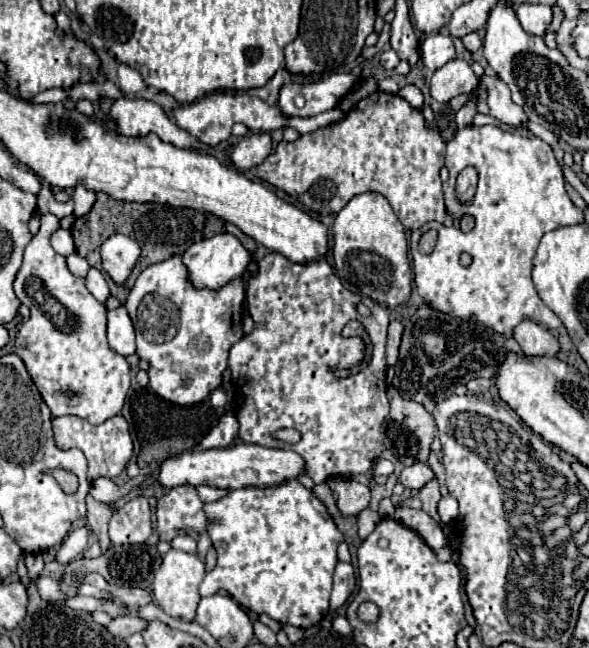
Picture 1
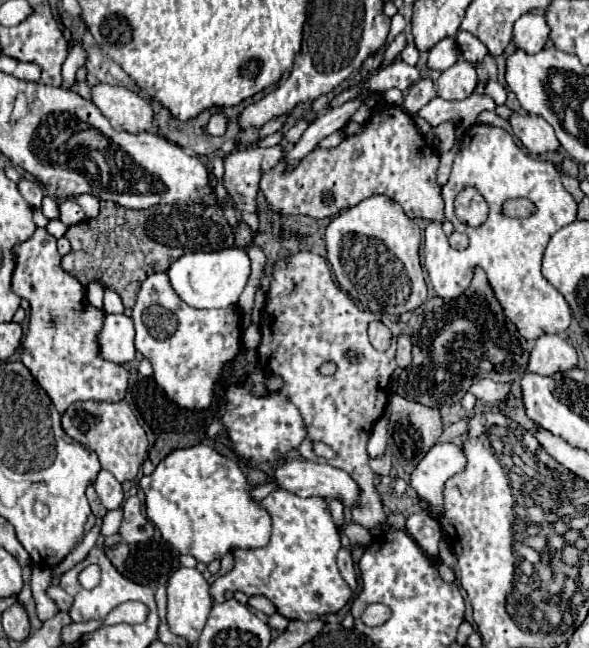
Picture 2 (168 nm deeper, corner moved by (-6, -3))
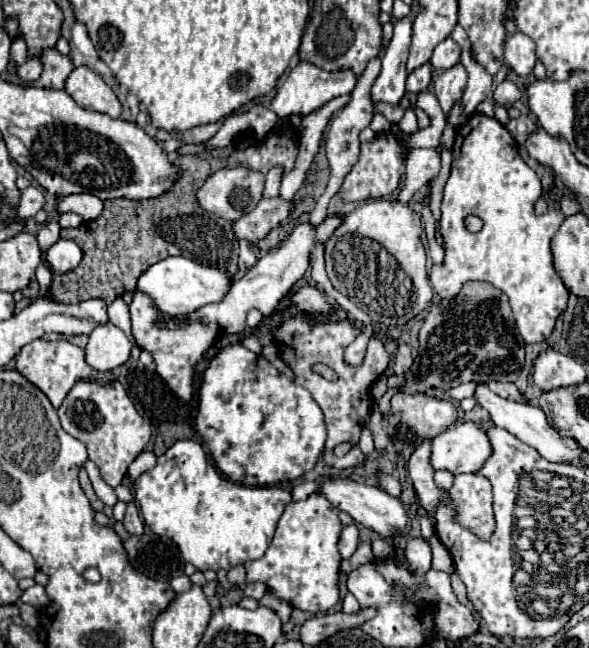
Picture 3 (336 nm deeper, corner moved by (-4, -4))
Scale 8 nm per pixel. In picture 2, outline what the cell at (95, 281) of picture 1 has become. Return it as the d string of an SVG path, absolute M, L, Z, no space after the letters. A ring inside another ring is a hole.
M110 287L104 289L104 311L106 313L122 313L124 311L120 295L114 289L110 289Z

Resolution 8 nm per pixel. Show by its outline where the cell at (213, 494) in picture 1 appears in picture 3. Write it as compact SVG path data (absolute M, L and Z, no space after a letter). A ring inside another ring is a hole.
M320 478L316 481L297 484L291 490L292 500L295 502L305 500L310 494L317 492L319 487Z

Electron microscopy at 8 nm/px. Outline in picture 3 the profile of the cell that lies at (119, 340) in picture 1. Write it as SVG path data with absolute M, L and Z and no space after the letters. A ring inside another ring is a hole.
M108 322L104 326L98 326L88 336L84 358L90 368L108 372L122 366L130 358L130 348L132 342L126 338L126 334Z

